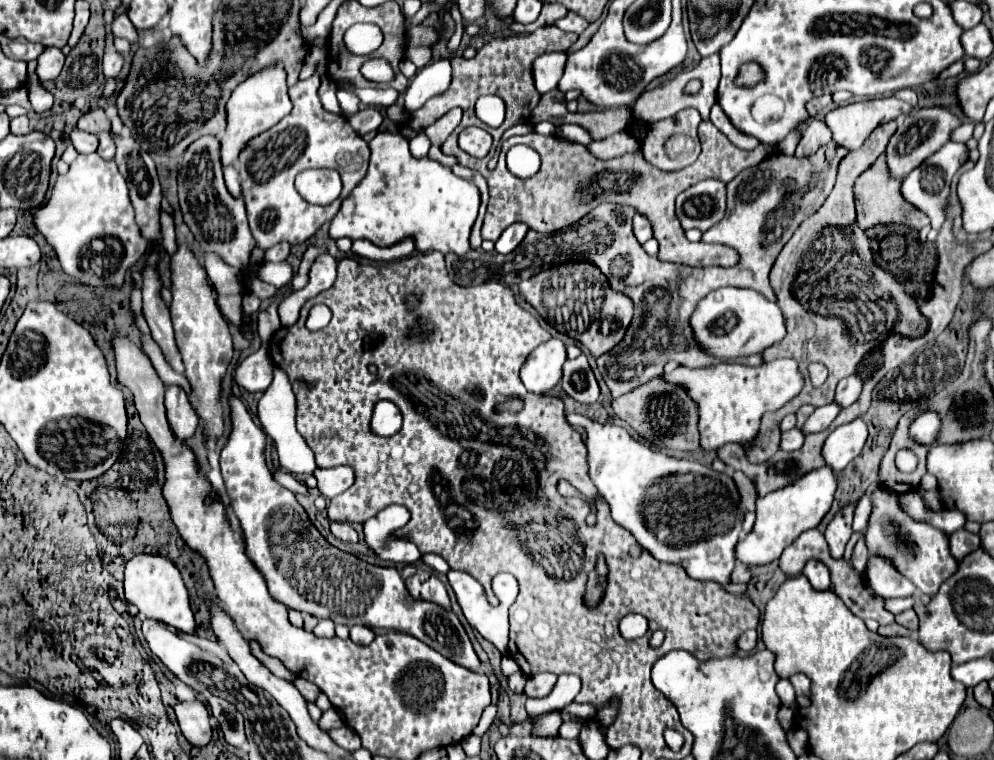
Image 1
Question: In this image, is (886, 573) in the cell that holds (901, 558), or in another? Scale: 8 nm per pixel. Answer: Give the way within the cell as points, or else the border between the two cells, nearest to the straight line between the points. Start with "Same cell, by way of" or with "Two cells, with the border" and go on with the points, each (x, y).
Two cells, with the border (869, 555), (891, 562), (894, 568), (900, 571), (902, 576), (905, 576), (916, 585), (918, 593)

